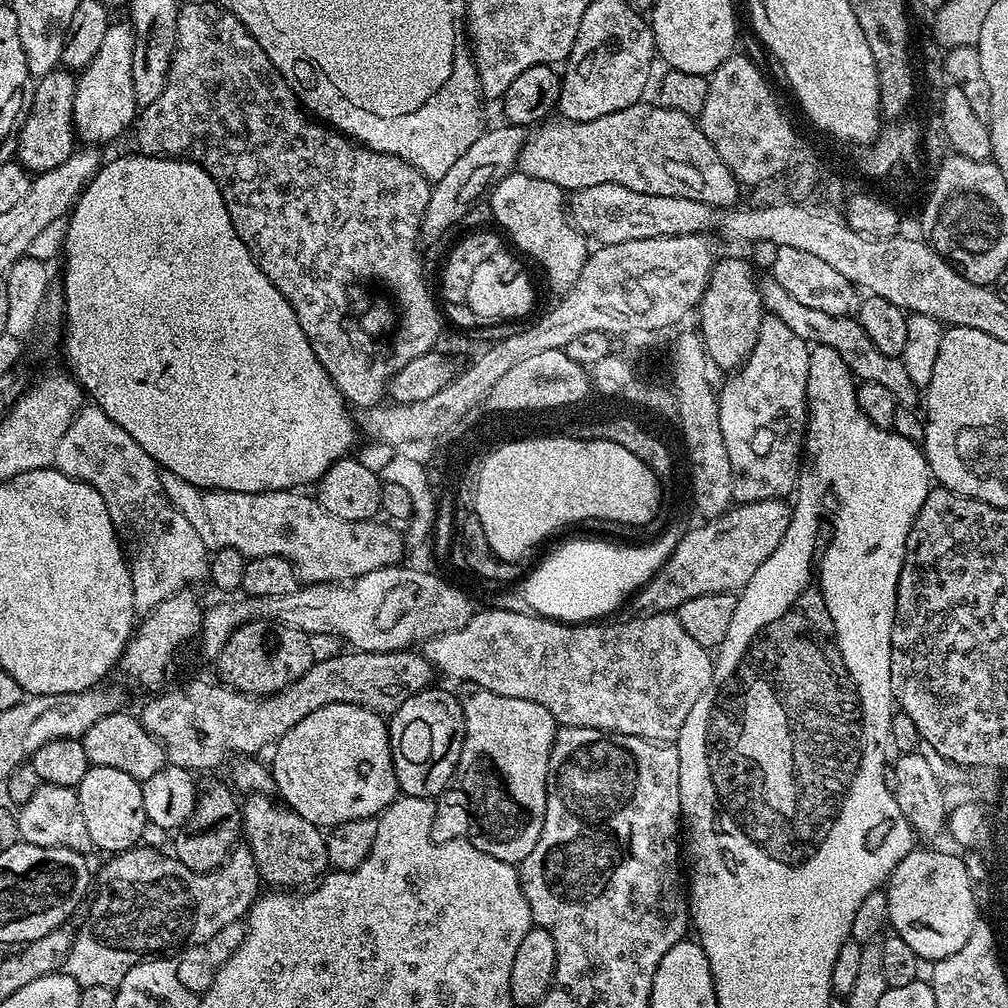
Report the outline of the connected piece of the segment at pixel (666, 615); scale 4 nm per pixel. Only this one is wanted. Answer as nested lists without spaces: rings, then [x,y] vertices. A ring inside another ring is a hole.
[[[492,608],[489,612],[477,611],[466,626],[442,636],[435,636],[433,640],[425,640],[422,644],[422,655],[428,659],[432,667],[439,673],[453,676],[456,680],[469,680],[472,686],[484,688],[487,692],[502,694],[510,698],[526,698],[530,702],[538,702],[538,706],[546,706],[550,714],[556,719],[557,725],[565,728],[600,728],[604,732],[621,732],[627,736],[641,736],[647,740],[657,742],[675,742],[680,739],[680,731],[694,710],[694,702],[702,698],[702,694],[710,686],[713,657],[709,649],[698,646],[686,630],[682,630],[682,622],[672,612],[659,612],[653,616],[637,615],[636,620],[628,620],[625,624],[604,624],[608,622],[561,622],[528,610],[511,612],[508,608]]]

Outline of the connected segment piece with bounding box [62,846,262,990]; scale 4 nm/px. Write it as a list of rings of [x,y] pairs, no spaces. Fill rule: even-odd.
[[[137,846],[128,848],[124,852],[117,852],[109,855],[107,859],[105,859],[108,861],[101,866],[100,873],[96,876],[96,897],[93,898],[92,905],[88,908],[88,917],[85,918],[84,925],[77,930],[76,934],[74,932],[74,935],[71,937],[72,948],[69,949],[62,963],[63,971],[70,978],[74,978],[81,989],[93,988],[94,986],[106,986],[107,988],[115,990],[122,982],[122,978],[125,974],[129,972],[135,964],[141,964],[144,960],[149,958],[160,958],[165,954],[172,954],[168,952],[180,954],[183,953],[186,948],[199,948],[207,945],[208,940],[214,938],[214,934],[218,934],[218,930],[222,930],[222,926],[230,926],[230,922],[247,917],[248,909],[251,908],[257,896],[261,895],[262,881],[260,872],[256,869],[254,858],[247,847],[240,846],[240,848],[236,849],[233,847],[228,859],[212,872],[195,872],[184,865],[181,860],[177,860],[175,855],[168,854],[168,856],[163,856],[156,848],[144,847],[145,846]]]

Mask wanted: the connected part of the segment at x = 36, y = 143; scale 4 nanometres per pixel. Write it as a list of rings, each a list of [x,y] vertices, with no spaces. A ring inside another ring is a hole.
[[[64,70],[51,72],[35,81],[36,93],[33,96],[31,93],[30,111],[23,117],[15,137],[16,152],[14,148],[15,159],[28,173],[39,174],[54,170],[54,166],[62,166],[77,147],[76,131],[72,125],[77,83],[77,77]]]

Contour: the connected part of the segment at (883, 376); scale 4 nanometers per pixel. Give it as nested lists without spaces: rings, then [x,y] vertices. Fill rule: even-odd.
[[[764,274],[758,280],[760,286],[760,306],[767,315],[778,318],[798,334],[798,338],[808,341],[809,345],[830,346],[830,350],[838,350],[842,362],[852,372],[857,381],[869,384],[878,382],[894,394],[897,405],[904,408],[915,409],[918,404],[918,389],[914,382],[910,382],[910,374],[906,374],[906,366],[899,356],[882,354],[862,330],[859,319],[851,315],[834,316],[826,314],[823,310],[814,310],[814,306],[806,306],[798,302],[798,298],[785,290],[770,274]],[[917,395],[917,396],[916,396]]]

